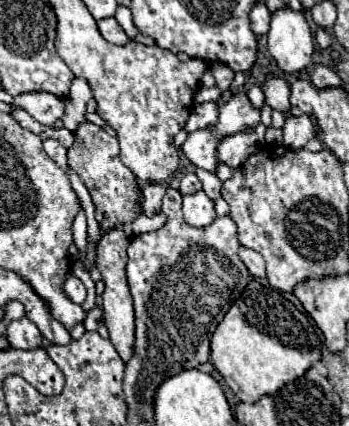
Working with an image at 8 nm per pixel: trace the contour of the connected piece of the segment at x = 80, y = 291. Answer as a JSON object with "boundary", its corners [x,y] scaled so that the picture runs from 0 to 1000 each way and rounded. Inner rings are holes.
{"boundary":[[[195,641],[195,655],[183,655],[183,688],[195,692],[195,702],[206,711],[241,711],[241,702],[246,702],[246,674],[206,641]]]}

